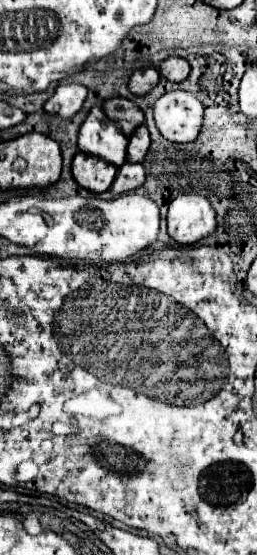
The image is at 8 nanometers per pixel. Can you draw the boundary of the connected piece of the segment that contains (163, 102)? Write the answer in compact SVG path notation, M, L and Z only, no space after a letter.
M169 91L153 105L155 125L161 135L175 143L189 143L199 135L203 105L189 91Z

